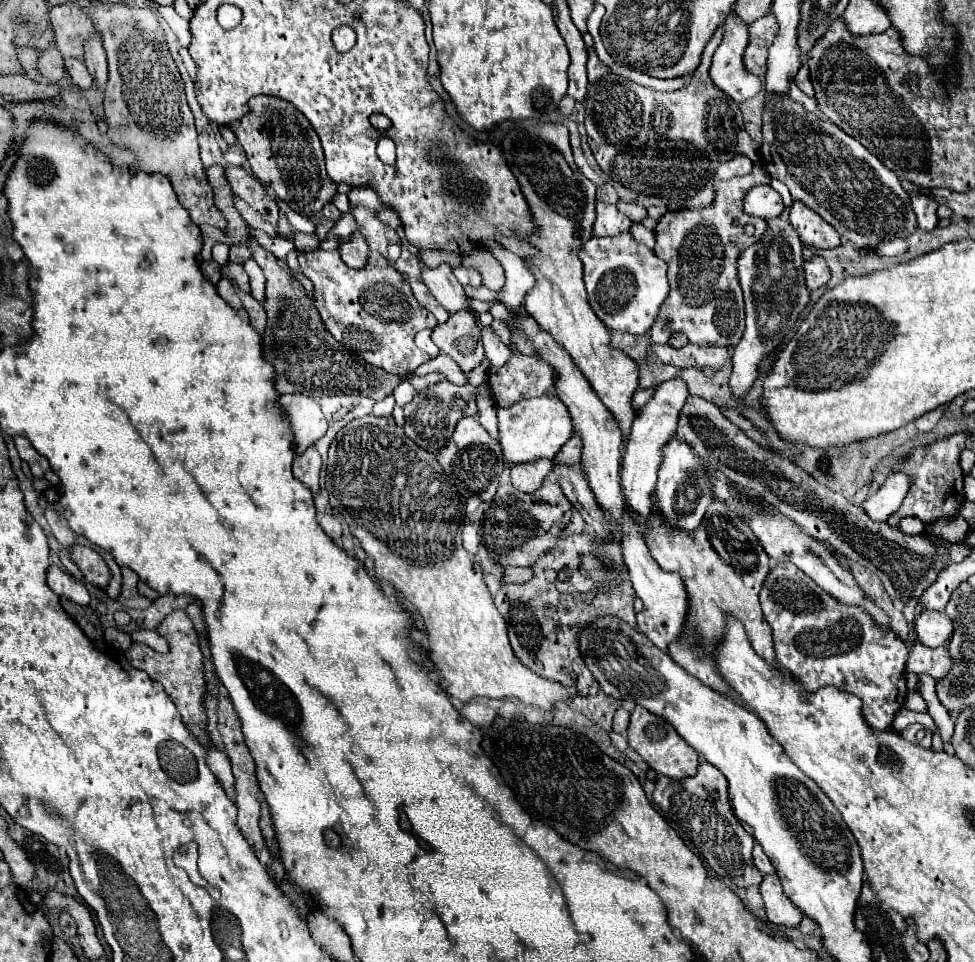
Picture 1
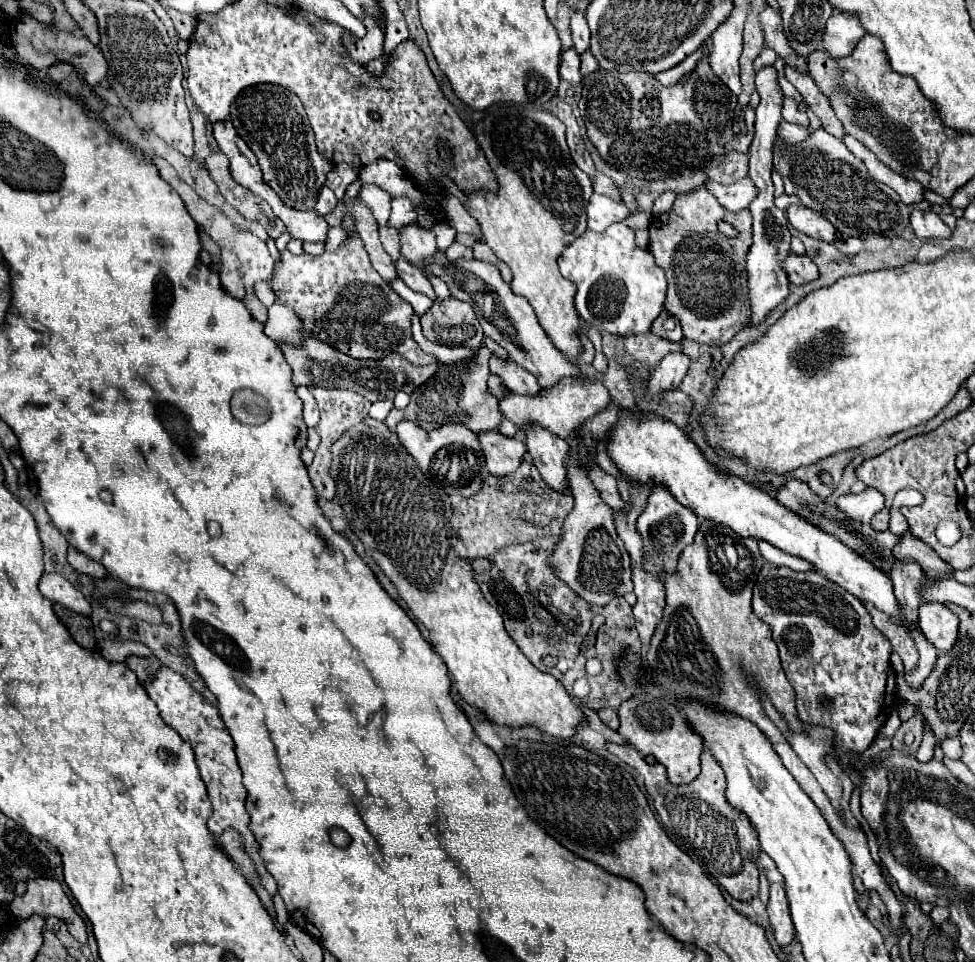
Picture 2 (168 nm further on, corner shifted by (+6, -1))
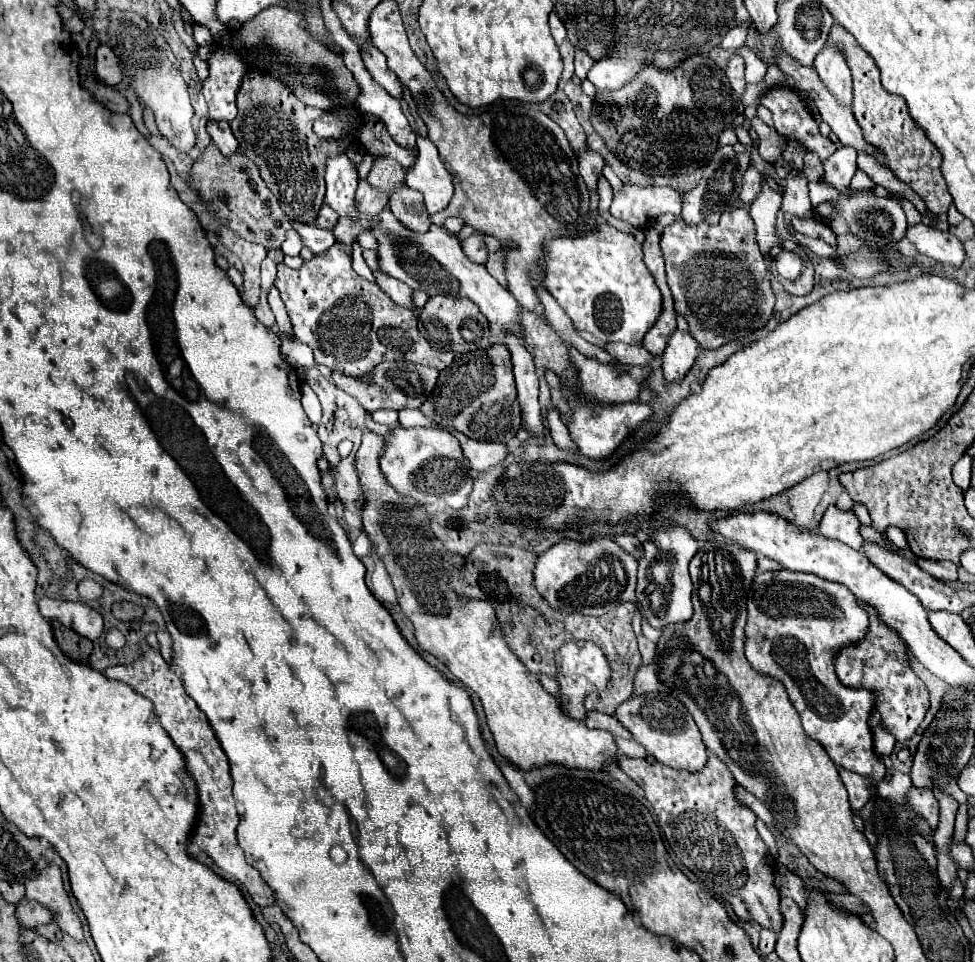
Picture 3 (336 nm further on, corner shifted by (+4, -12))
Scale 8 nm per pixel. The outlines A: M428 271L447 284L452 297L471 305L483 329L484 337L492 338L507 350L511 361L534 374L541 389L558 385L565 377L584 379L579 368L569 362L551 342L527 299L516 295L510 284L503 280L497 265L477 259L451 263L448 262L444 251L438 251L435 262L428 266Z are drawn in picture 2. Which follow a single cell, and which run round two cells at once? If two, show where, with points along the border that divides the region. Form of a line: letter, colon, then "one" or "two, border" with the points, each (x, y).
A: one

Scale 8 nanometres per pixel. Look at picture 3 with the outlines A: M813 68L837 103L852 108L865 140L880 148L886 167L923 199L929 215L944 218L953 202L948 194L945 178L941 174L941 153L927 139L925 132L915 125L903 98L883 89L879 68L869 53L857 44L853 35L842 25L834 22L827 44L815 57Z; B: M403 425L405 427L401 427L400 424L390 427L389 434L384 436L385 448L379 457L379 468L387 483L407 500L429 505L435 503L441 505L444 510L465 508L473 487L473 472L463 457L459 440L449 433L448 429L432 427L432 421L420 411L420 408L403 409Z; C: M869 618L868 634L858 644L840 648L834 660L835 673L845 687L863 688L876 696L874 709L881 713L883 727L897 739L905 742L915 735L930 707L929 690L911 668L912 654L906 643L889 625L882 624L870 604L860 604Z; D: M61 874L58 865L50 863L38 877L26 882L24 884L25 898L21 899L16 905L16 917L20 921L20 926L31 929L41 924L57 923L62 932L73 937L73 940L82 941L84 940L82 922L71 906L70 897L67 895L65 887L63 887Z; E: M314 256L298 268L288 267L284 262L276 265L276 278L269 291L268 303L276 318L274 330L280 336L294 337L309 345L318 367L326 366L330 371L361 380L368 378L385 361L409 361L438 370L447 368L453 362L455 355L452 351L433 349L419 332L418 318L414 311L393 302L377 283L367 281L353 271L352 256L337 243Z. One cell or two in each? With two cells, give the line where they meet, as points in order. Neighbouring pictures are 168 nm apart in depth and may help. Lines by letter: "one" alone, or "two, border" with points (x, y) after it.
A: two, border (827, 44), (832, 44), (842, 52), (849, 67), (851, 73), (852, 107)
B: two, border (431, 426), (415, 425), (404, 427)
C: one
D: two, border (25, 899), (36, 900), (43, 904), (52, 913), (54, 921)
E: two, border (274, 285), (290, 318), (293, 336)

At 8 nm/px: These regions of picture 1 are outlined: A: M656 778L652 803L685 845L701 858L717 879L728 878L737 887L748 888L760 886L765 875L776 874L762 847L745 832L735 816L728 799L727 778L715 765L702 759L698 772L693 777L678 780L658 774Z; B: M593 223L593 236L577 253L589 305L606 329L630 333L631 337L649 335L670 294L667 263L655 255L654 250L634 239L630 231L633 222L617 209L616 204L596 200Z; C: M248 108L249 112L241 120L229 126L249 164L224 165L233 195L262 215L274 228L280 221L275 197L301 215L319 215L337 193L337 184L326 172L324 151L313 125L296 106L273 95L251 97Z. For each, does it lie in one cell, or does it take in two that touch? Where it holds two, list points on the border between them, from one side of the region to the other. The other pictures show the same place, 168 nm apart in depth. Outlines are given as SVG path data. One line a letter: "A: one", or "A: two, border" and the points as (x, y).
A: two, border (755, 843), (751, 856), (754, 866), (763, 876)
B: two, border (629, 230), (612, 236), (593, 236)
C: two, border (249, 166), (252, 174), (275, 196)

